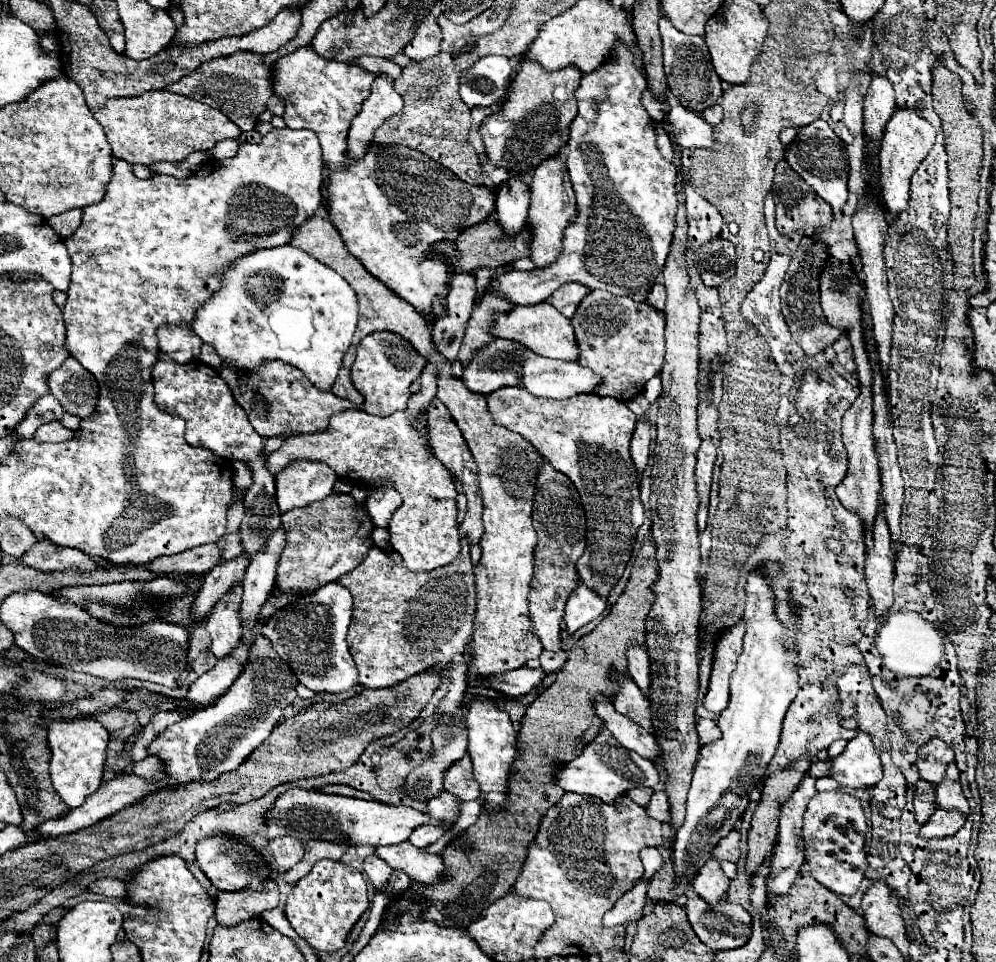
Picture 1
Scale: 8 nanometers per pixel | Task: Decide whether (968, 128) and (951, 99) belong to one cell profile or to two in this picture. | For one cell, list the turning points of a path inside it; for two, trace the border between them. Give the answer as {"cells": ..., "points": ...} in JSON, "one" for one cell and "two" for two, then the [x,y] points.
{"cells":"one","points":[[959,113]]}

